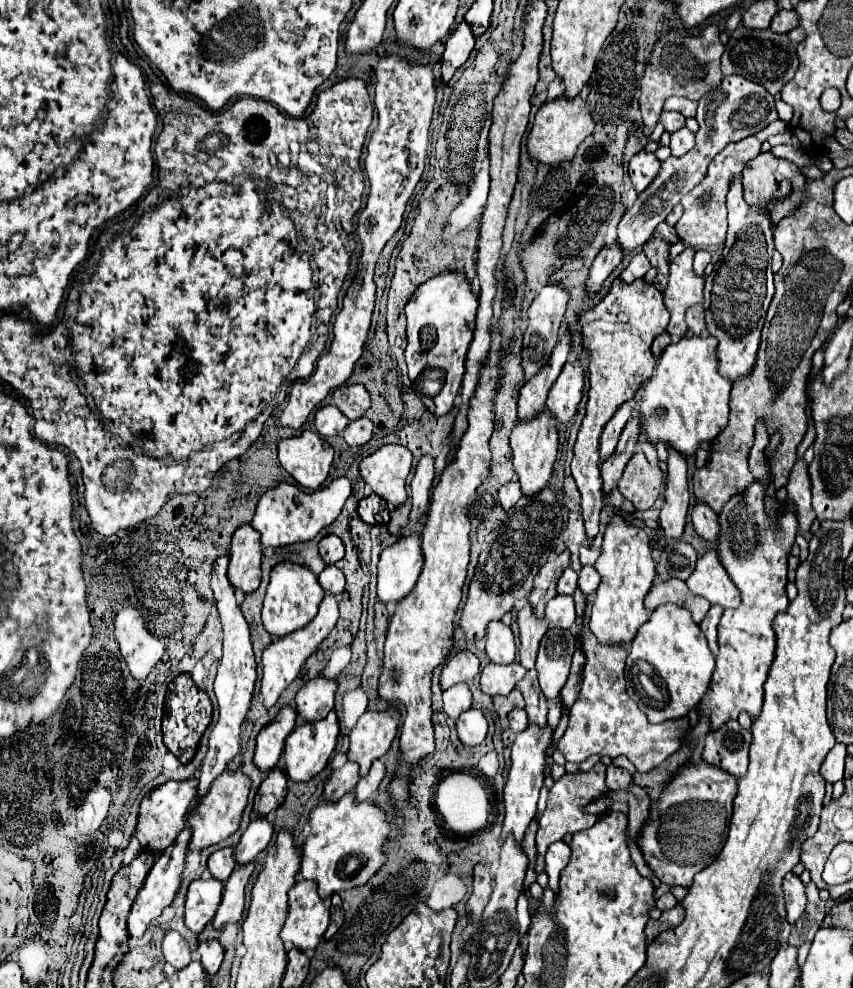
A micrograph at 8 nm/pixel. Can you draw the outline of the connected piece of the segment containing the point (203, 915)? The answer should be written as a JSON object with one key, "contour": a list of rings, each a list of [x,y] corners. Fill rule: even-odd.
{"contour":[[[196,879],[188,887],[186,895],[186,927],[200,933],[216,915],[222,899],[222,881],[218,879]]]}

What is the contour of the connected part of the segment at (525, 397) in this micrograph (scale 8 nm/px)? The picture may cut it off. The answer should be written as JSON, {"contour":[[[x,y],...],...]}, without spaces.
{"contour":[[[566,327],[560,343],[554,347],[548,363],[542,367],[542,371],[538,375],[534,375],[522,389],[520,389],[520,399],[518,399],[518,417],[520,419],[530,419],[534,415],[538,415],[544,407],[546,395],[556,379],[556,375],[560,373],[560,369],[564,367],[564,363],[568,361],[568,353],[570,353],[570,341],[572,341],[572,333]]]}

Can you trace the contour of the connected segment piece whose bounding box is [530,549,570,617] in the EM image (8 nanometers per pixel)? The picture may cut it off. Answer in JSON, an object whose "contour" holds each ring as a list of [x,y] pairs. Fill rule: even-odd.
{"contour":[[[566,549],[564,553],[560,553],[554,563],[546,563],[538,575],[536,575],[536,583],[534,589],[530,593],[530,605],[534,607],[538,617],[544,617],[544,607],[546,603],[556,595],[556,583],[562,575],[562,571],[570,565],[570,551]]]}

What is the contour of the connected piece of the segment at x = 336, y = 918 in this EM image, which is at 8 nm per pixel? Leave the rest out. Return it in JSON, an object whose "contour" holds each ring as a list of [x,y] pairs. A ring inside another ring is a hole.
{"contour":[[[332,895],[332,905],[330,905],[330,917],[332,917],[332,921],[330,921],[330,927],[326,929],[326,933],[324,933],[324,939],[330,939],[336,931],[338,931],[338,927],[342,925],[342,919],[344,919],[344,911],[342,911],[342,901],[340,901],[340,897],[338,895]]]}

